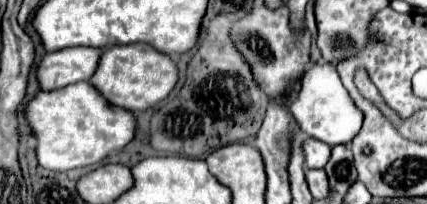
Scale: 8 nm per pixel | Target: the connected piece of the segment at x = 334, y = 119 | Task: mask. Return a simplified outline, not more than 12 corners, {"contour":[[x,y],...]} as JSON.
{"contour":[[323,60],[305,70],[291,114],[327,146],[351,142],[363,114]]}

